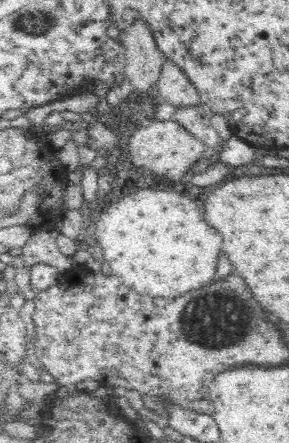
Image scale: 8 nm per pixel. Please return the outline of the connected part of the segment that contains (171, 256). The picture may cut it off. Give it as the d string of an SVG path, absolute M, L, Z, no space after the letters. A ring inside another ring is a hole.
M139 189L139 191L119 199L111 209L107 209L99 215L97 225L92 225L89 238L99 242L101 246L105 271L119 275L125 285L139 285L133 289L139 293L147 291L147 293L155 295L155 298L183 295L187 291L199 289L199 287L207 285L209 281L213 281L211 275L215 275L217 259L221 253L219 231L211 229L211 225L205 221L203 213L195 201L191 201L189 197L179 195L175 191Z

